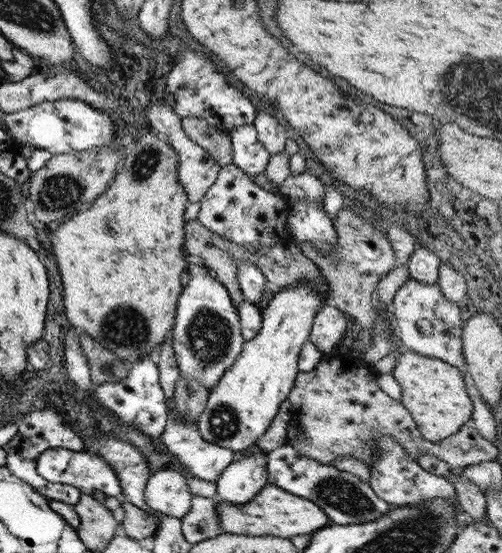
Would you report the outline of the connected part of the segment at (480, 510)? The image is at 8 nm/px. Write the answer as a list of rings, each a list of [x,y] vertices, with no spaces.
[[[463,468],[448,469],[444,476],[452,485],[456,494],[458,508],[467,520],[483,522],[486,519],[486,500],[484,494],[470,480],[460,475]]]

